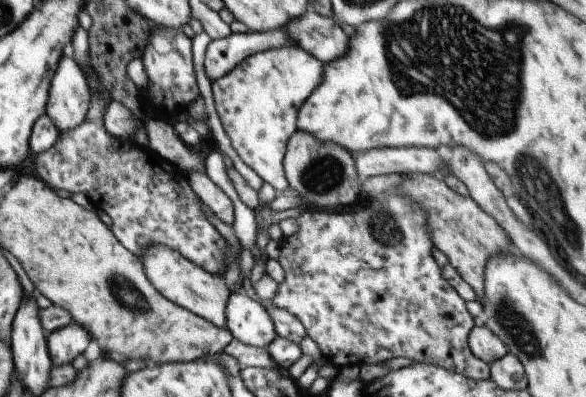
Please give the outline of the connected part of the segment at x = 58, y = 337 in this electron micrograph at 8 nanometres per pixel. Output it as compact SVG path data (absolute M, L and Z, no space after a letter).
M74 322L68 327L52 331L47 337L51 365L60 367L60 365L72 363L75 357L84 353L88 343L90 343L90 337L88 333L84 333L82 325L78 323Z

